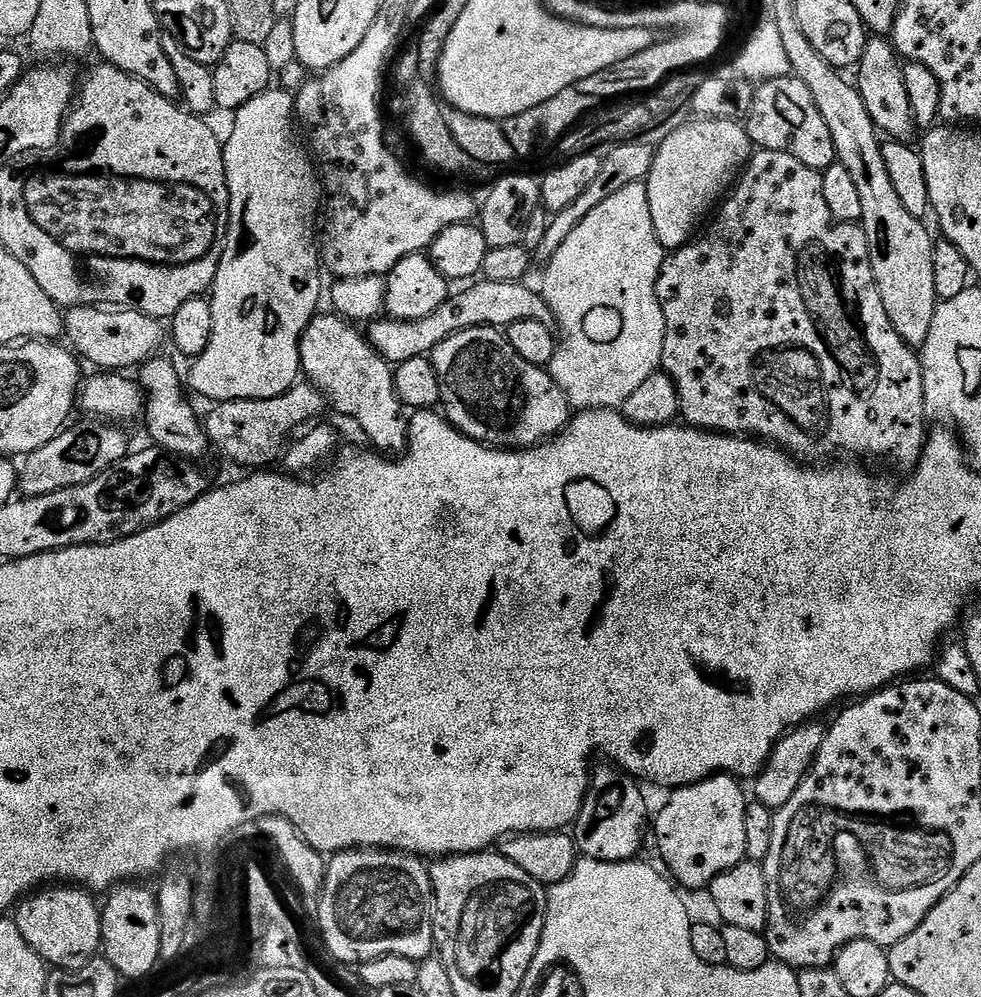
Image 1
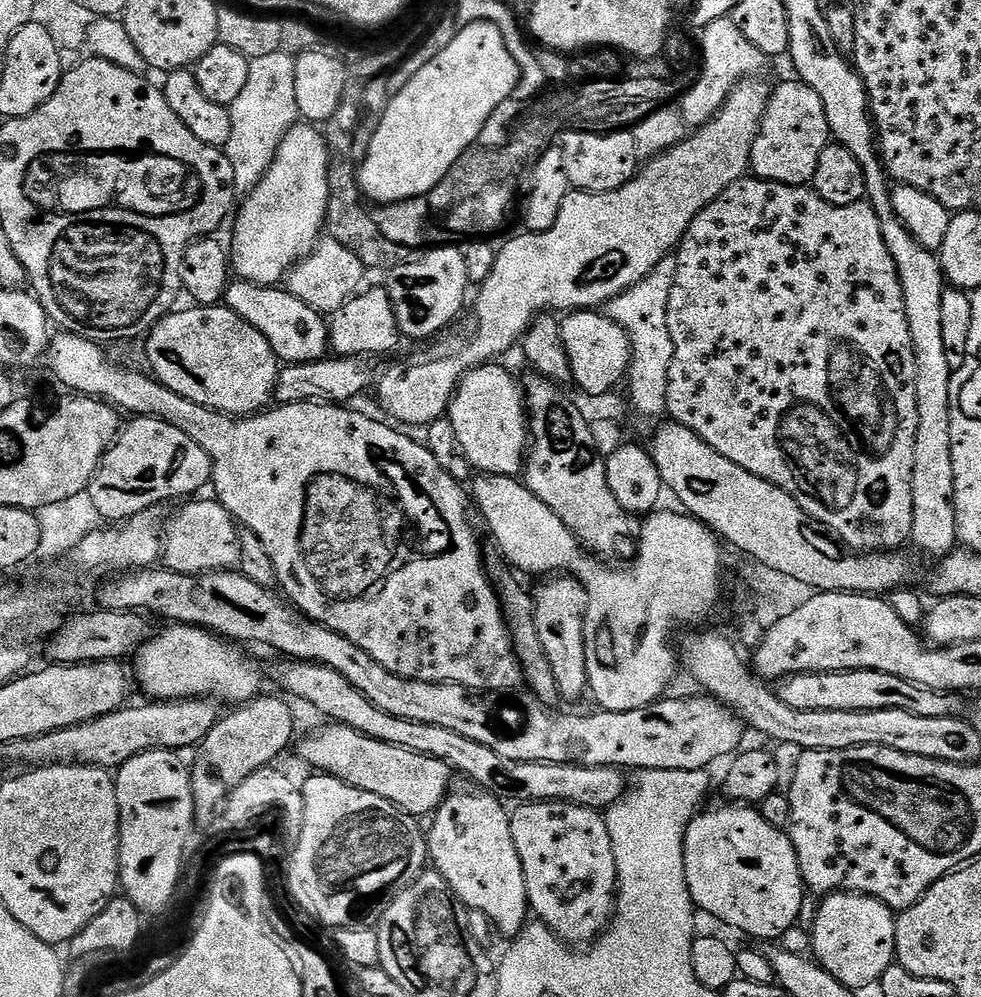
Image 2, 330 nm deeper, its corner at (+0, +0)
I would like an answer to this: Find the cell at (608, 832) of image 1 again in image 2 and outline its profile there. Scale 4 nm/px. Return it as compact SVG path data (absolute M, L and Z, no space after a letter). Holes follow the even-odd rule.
M556 574L544 578L534 588L536 626L542 648L549 659L554 680L561 697L580 696L589 691L586 670L586 642L584 641L584 615L588 609L588 595L574 576Z

